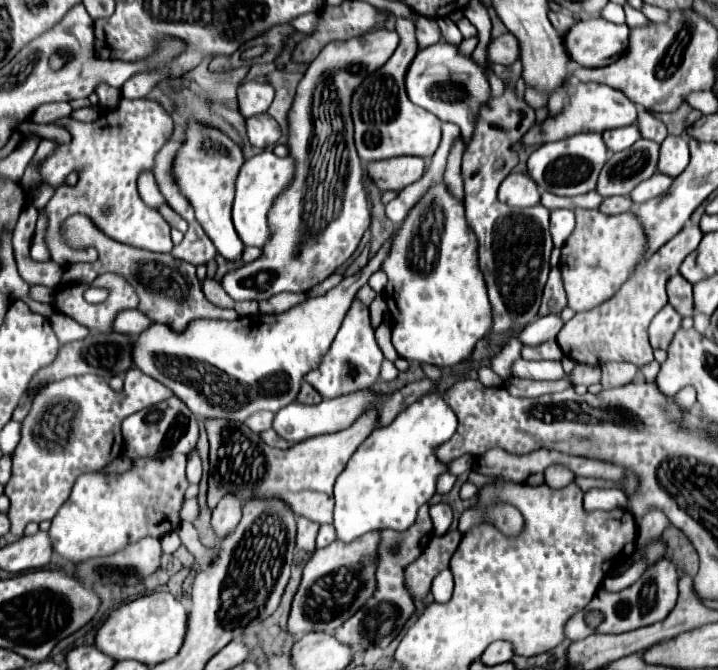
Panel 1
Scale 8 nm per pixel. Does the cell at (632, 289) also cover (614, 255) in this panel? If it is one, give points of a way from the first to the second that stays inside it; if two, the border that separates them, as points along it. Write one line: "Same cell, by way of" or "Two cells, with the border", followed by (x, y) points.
Two cells, with the border (576, 313), (592, 310), (595, 306), (599, 306), (601, 302), (605, 303), (609, 298), (612, 298), (649, 254)

